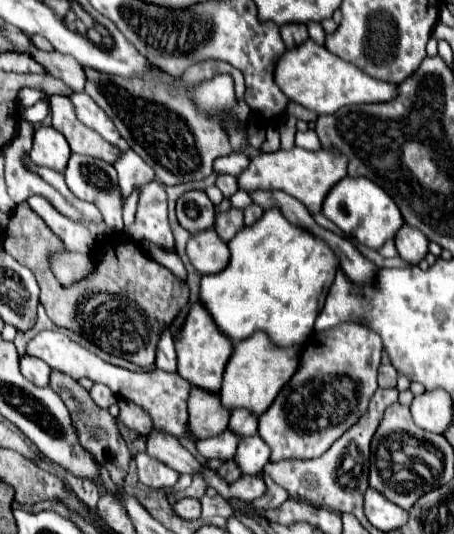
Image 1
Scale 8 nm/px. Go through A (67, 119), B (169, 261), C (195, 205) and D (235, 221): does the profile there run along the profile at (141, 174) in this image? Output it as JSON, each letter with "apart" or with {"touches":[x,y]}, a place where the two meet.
{"A":{"touches":[117,157]},"B":"apart","C":"apart","D":"apart"}

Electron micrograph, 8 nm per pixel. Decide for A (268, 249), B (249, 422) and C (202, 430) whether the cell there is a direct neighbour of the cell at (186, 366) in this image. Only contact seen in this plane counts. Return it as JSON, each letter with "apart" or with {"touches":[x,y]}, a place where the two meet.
{"A":{"touches":[215,322]},"B":"apart","C":{"touches":[205,389]}}

